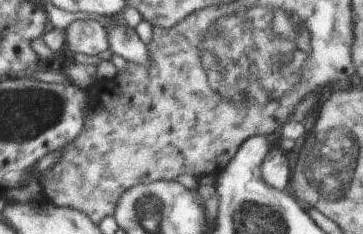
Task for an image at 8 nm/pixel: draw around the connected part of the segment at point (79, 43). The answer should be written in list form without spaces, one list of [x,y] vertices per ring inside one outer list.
[[[97,18],[76,20],[66,29],[66,45],[73,53],[100,55],[111,49],[110,34]]]

